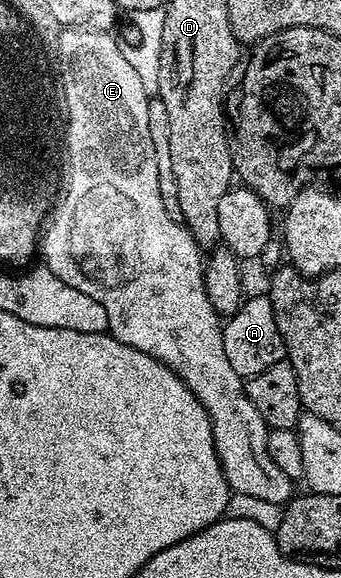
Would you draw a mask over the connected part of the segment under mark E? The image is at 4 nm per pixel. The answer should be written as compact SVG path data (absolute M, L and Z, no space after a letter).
M64 27L60 34L59 41L53 48L55 60L59 63L59 84L63 87L63 100L67 103L65 119L71 123L71 168L65 174L70 179L70 192L64 200L63 208L53 214L53 227L50 236L41 236L42 263L61 282L65 282L74 289L81 290L83 294L89 294L89 298L97 298L101 306L105 306L107 315L107 332L116 336L125 346L133 346L153 358L157 358L166 368L173 369L183 379L185 386L193 390L193 394L205 406L205 410L211 416L211 429L215 439L215 449L219 455L219 465L227 479L227 485L231 487L232 493L249 494L250 497L261 498L262 501L273 502L283 506L292 499L293 481L285 474L281 474L277 462L269 458L269 446L267 445L268 427L265 418L257 414L257 406L249 402L247 385L244 377L229 366L229 358L225 358L225 346L223 345L223 324L221 316L210 302L209 294L206 292L204 280L205 256L199 244L191 237L190 232L180 221L169 218L169 210L165 210L165 202L161 202L161 186L157 182L157 158L153 154L153 138L149 138L149 106L147 101L149 94L141 82L141 77L134 72L133 66L121 50L118 39L111 32L98 32L92 28L69 28Z

